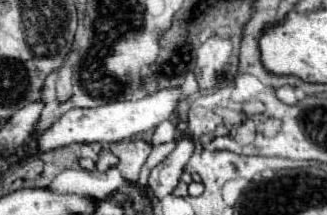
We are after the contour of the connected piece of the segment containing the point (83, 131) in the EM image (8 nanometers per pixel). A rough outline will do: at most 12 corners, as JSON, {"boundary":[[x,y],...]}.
{"boundary":[[180,87],[138,101],[70,109],[38,133],[38,153],[72,143],[118,143],[156,129]]}

